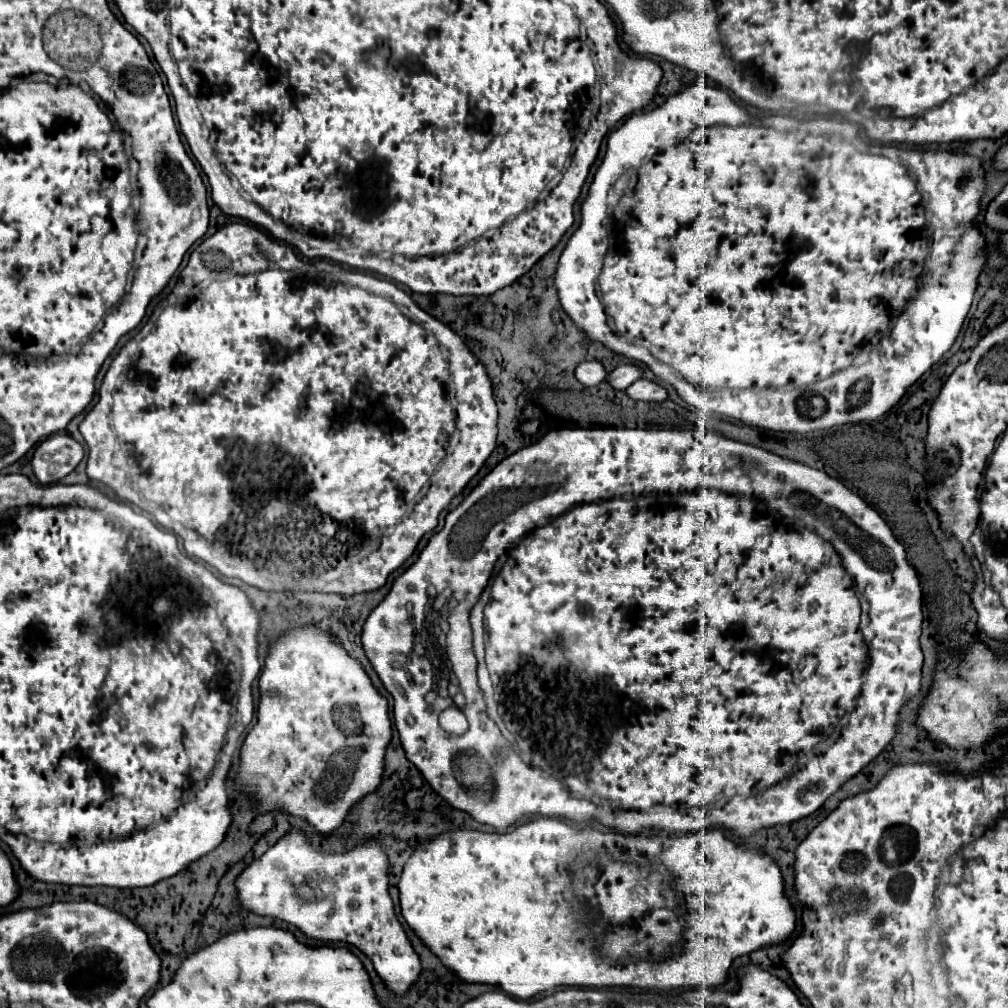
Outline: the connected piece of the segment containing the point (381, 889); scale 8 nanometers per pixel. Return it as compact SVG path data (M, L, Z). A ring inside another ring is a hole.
M292 830L286 838L274 844L260 860L252 862L238 876L236 888L242 906L256 914L290 922L296 928L300 928L306 936L316 940L354 944L374 962L376 972L382 976L386 986L392 988L392 992L406 992L416 982L416 976L420 974L420 960L412 950L402 924L396 920L394 906L388 894L386 872L388 872L388 858L374 840L346 854L320 854L306 844L302 832Z

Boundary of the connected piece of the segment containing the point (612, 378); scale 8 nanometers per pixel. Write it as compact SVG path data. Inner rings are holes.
M622 364L612 374L608 374L608 382L616 390L626 390L630 384L634 384L638 378L642 378L642 368L636 364Z

